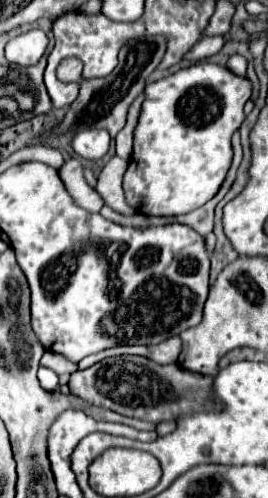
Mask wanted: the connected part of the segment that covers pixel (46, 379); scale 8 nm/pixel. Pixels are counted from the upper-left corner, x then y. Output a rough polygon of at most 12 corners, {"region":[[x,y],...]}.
{"region":[[46,367],[38,369],[42,389],[54,391],[58,375]]}

